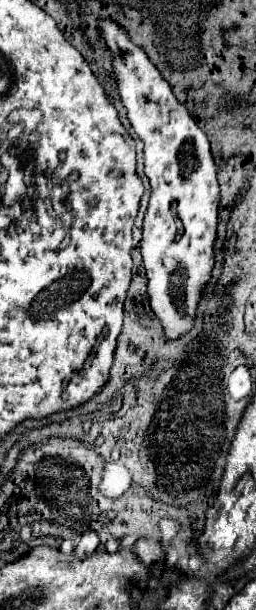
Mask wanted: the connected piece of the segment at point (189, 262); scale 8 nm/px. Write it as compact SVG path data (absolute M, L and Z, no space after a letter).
M99 20L101 36L105 38L109 50L115 58L115 74L117 86L127 108L127 118L135 134L145 144L145 176L151 184L151 198L143 222L143 238L141 238L141 256L147 272L147 296L153 314L159 318L163 326L163 334L167 340L179 340L187 332L191 332L195 322L195 312L201 302L201 296L209 284L211 270L215 266L215 240L217 240L217 222L219 222L219 182L217 168L211 156L209 140L197 122L189 116L187 108L173 96L171 86L163 80L159 70L149 62L145 52L135 46L127 32L113 24L113 20Z

